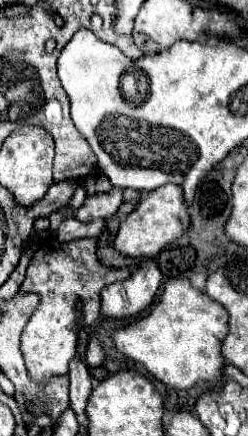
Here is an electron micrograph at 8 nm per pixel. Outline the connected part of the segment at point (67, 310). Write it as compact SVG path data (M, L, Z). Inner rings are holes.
M47 239L41 243L41 247L35 251L25 281L21 283L23 289L37 293L41 297L37 309L33 311L29 323L23 329L21 335L21 353L29 371L29 377L43 385L49 377L67 375L69 361L75 357L77 347L77 331L79 325L95 323L101 311L101 289L123 281L129 277L129 271L123 269L111 269L97 261L95 255L97 241L95 239L77 239L69 243L61 243L57 239ZM83 301L83 319L79 321L75 303Z

